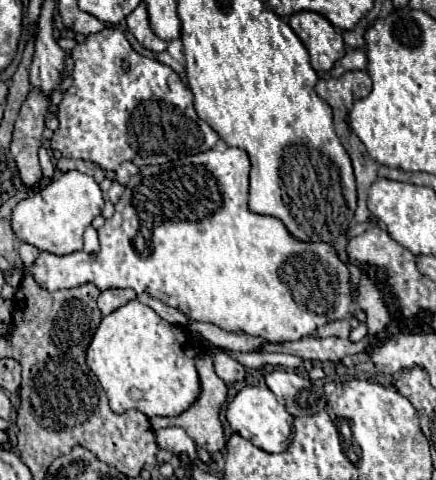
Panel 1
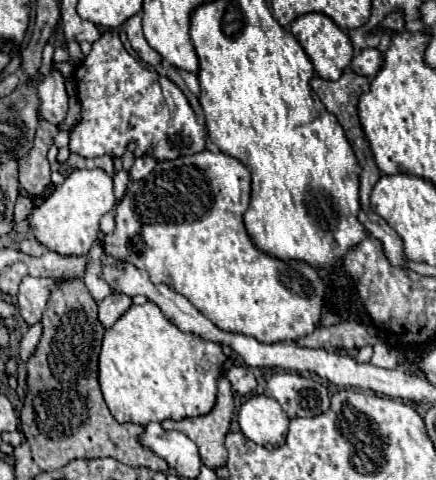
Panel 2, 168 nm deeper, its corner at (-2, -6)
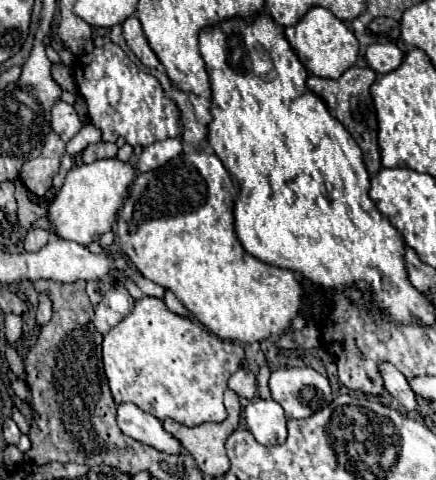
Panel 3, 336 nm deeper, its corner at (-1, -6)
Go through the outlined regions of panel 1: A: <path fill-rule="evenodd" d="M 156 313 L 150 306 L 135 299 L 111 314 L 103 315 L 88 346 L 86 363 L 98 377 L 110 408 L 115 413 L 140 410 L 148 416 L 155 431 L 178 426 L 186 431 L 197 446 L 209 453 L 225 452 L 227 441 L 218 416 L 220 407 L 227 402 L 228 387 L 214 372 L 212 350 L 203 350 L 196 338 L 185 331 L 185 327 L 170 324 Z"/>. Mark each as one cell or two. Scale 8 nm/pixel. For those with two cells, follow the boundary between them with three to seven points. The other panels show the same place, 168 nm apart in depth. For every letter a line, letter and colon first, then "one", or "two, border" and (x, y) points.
A: two, border (202, 349), (194, 359), (199, 391), (193, 402), (175, 415), (152, 415), (149, 418)

